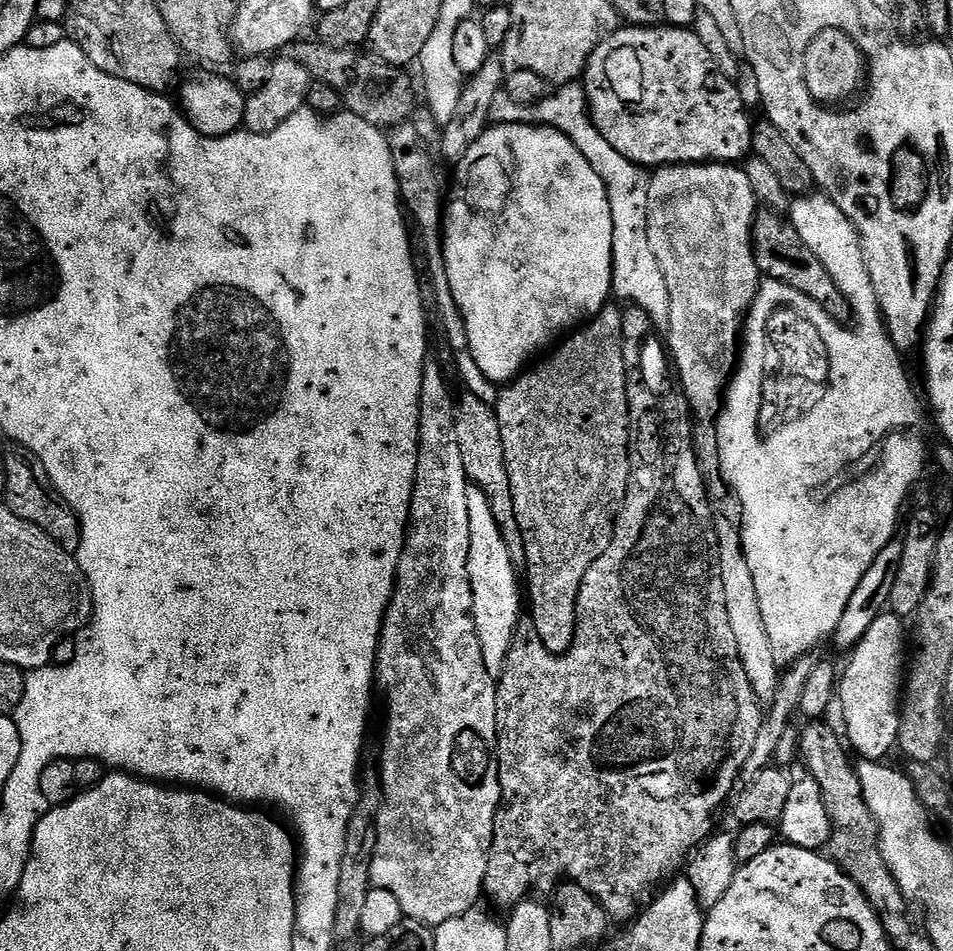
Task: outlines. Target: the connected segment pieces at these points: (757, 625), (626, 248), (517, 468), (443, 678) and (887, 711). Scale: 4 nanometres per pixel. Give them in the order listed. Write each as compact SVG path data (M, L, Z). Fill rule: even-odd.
M717 515L716 540L720 544L720 573L722 574L722 594L726 594L726 618L730 618L730 630L734 630L734 642L738 642L738 654L750 678L752 689L761 702L770 702L778 690L781 665L774 658L770 646L770 634L766 634L766 622L762 622L762 606L758 606L758 590L754 590L754 577L746 562L744 547L740 541L740 525L735 519Z
M583 83L568 84L553 96L537 100L535 104L521 104L506 90L502 90L490 105L489 121L496 124L547 124L571 138L574 146L578 146L578 150L586 154L590 166L598 170L610 198L610 214L614 214L613 293L629 300L627 303L632 306L639 305L639 300L668 301L670 290L666 286L666 274L662 274L662 266L658 266L658 258L654 258L648 237L649 173L641 165L633 164L625 156L618 154L618 150L614 150L614 146L610 146L610 142L606 142L606 138L602 138L602 134L593 126Z
M604 307L583 327L573 331L555 351L548 354L553 354L553 356L545 355L539 361L541 364L537 368L529 367L521 372L515 380L503 385L499 389L499 396L494 405L498 425L501 426L506 470L509 471L510 491L514 500L514 517L518 520L518 526L521 527L522 540L526 548L526 562L528 564L526 567L526 574L528 574L526 600L527 603L528 600L532 603L530 624L539 644L546 646L546 650L550 650L556 656L563 656L572 647L572 640L576 636L576 599L578 598L578 590L582 586L582 578L586 578L586 570L590 570L590 566L594 566L594 562L598 562L598 558L602 558L606 546L610 546L612 526L616 523L616 516L620 512L620 507L624 504L628 482L632 478L632 458L630 455L632 413L630 411L630 387L628 388L630 365L624 361L624 312L612 307Z
M434 360L425 361L423 368L422 380L422 398L419 400L419 454L418 454L418 470L416 471L416 481L414 482L414 490L412 491L412 501L410 502L410 514L408 515L408 530L404 533L404 549L400 555L398 562L398 570L396 571L396 587L392 590L392 598L388 601L388 610L384 613L384 627L380 630L380 648L376 652L376 679L375 683L384 691L384 696L388 699L388 721L384 724L384 745L380 748L380 784L378 783L379 791L382 793L380 802L380 809L376 815L376 849L372 855L370 862L370 878L372 879L373 888L381 888L382 890L390 890L390 894L394 894L394 898L398 898L398 902L402 905L405 917L410 920L416 920L420 924L427 924L435 926L446 922L450 918L458 918L458 914L466 914L471 908L477 907L481 903L482 893L484 891L484 879L486 878L486 870L490 862L490 850L492 849L492 839L494 838L494 822L496 821L496 813L500 811L502 803L502 793L500 790L500 760L496 756L496 686L497 681L490 674L490 670L486 670L486 662L482 658L482 646L480 639L476 633L476 623L472 617L472 583L470 582L470 570L468 569L468 559L470 558L470 498L468 497L468 489L470 483L467 478L466 469L462 464L462 453L458 446L458 437L455 433L456 422L456 402L454 396L451 396L448 386L444 380L446 378L443 370L440 369L438 363Z
M890 610L880 615L870 626L870 630L863 635L862 640L851 650L847 657L848 665L842 668L842 675L838 680L838 708L840 704L841 710L844 711L843 731L846 733L847 743L855 755L857 752L857 757L866 760L883 761L884 755L897 747L902 689L905 687L906 677L906 624L905 628L904 624L905 621Z

